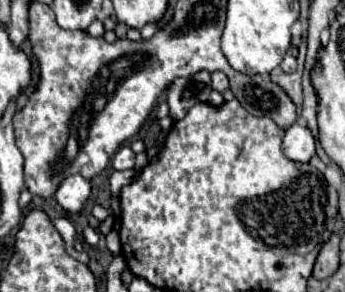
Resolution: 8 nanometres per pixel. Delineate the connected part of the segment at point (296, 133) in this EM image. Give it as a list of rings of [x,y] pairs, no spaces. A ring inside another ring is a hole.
[[[292,124],[286,130],[282,150],[284,150],[284,156],[292,162],[310,162],[310,158],[316,154],[314,138],[310,130],[302,124]]]

